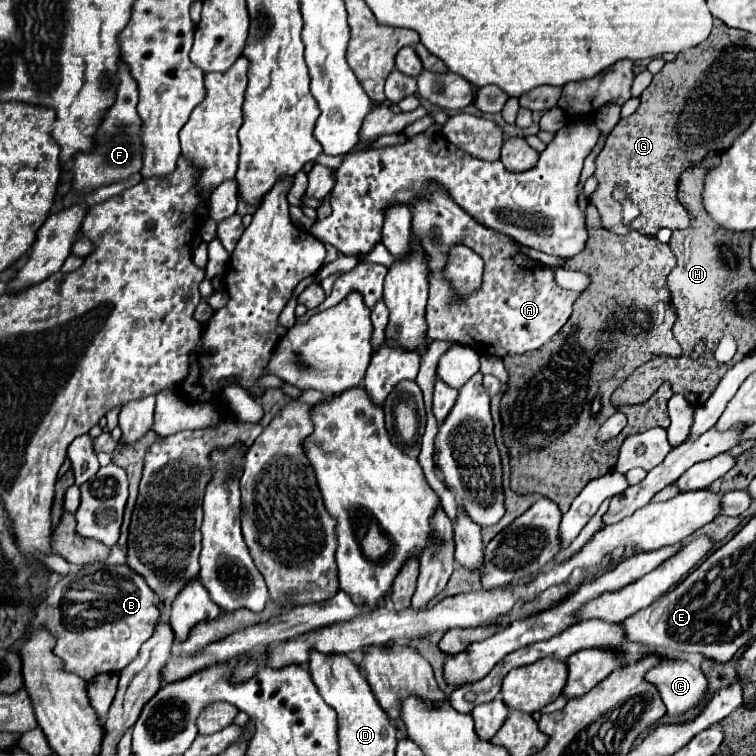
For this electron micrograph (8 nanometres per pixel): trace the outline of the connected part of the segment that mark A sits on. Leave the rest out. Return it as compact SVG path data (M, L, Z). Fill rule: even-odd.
M436 192L412 206L412 232L426 250L430 262L430 296L426 306L428 338L468 344L482 356L524 354L544 346L570 318L578 292L564 290L554 282L554 270L522 254L510 238L474 222L444 192ZM456 244L478 252L484 260L482 286L470 296L460 296L444 276L446 256Z

